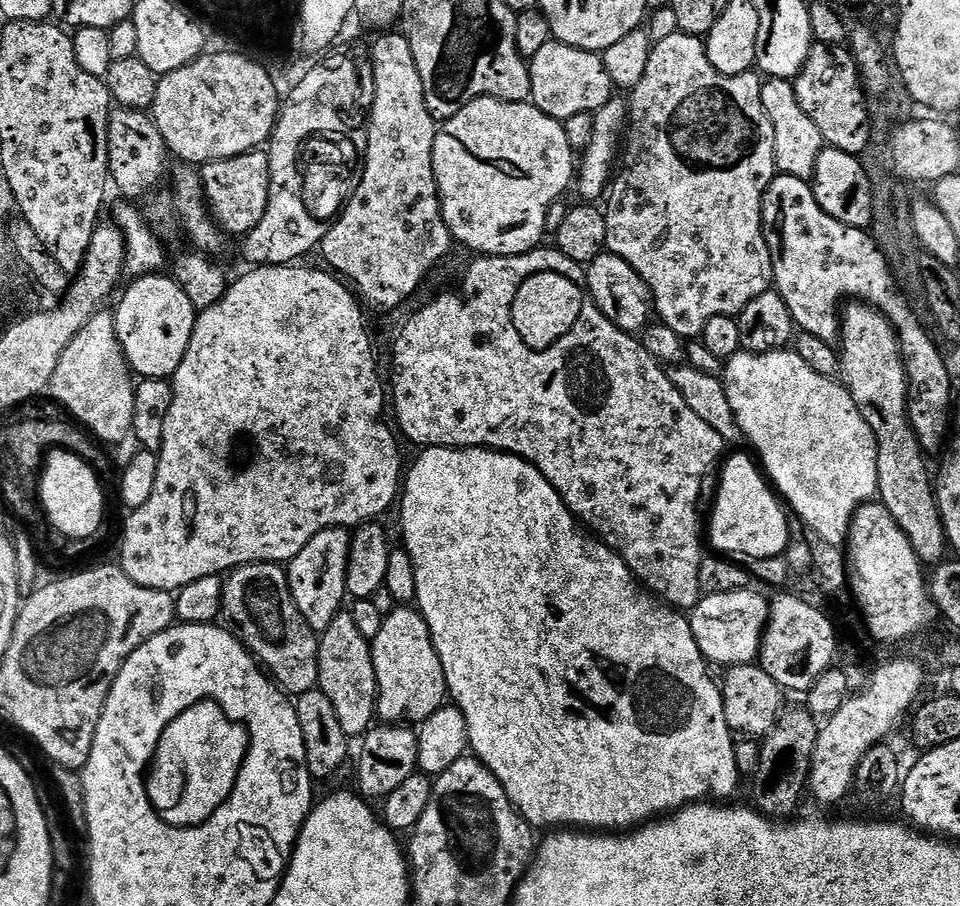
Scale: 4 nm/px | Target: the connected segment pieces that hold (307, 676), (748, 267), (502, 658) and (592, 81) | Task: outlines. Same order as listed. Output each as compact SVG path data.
M244 564L227 573L219 619L263 665L281 692L299 694L319 689L320 636L302 618L302 610L294 606L288 574L281 565Z
M678 30L670 34L670 38L662 38L653 43L650 62L646 62L646 74L642 74L642 82L638 82L638 86L631 89L632 100L627 101L628 119L622 163L606 196L608 208L603 209L606 222L604 247L609 253L625 259L641 276L651 296L651 307L655 315L660 315L657 316L659 323L670 326L674 334L685 338L703 337L704 327L706 322L710 322L710 318L739 316L743 308L750 306L750 302L758 298L758 294L766 294L774 284L774 248L773 245L772 248L768 245L769 237L762 222L762 206L766 190L778 173L774 158L774 126L770 126L770 118L762 106L761 83L761 77L755 71L743 72L737 76L723 76L718 70L714 70L714 66L710 66L705 41L701 37Z
M424 448L421 456L417 458L416 465L407 469L406 479L402 484L402 495L398 500L398 512L400 508L400 520L404 523L403 551L408 553L414 566L414 582L416 583L415 607L422 615L426 626L432 635L434 646L438 650L438 658L442 662L442 670L446 674L449 697L454 701L455 707L462 710L468 727L468 743L476 759L482 761L498 782L506 790L510 802L520 815L525 816L533 829L548 828L544 830L556 830L561 826L571 826L576 830L632 830L637 826L643 826L665 814L671 814L689 804L698 804L711 798L716 802L724 802L727 796L736 792L736 787L742 783L742 777L735 764L735 748L737 741L734 739L732 727L726 722L726 710L724 709L724 693L721 685L712 681L708 673L709 661L704 659L702 650L698 650L698 642L694 642L694 630L691 619L683 611L677 610L653 596L645 590L640 581L632 575L632 571L626 566L626 562L617 552L613 552L607 544L601 542L595 535L589 534L578 523L572 511L566 506L566 502L550 486L550 482L532 464L520 456L511 456L508 452L498 452L491 448Z
M549 42L530 57L530 86L532 87L531 103L536 105L550 118L569 122L575 116L594 114L606 102L613 99L614 89L610 74L606 74L603 59L595 52L587 52L569 44Z

